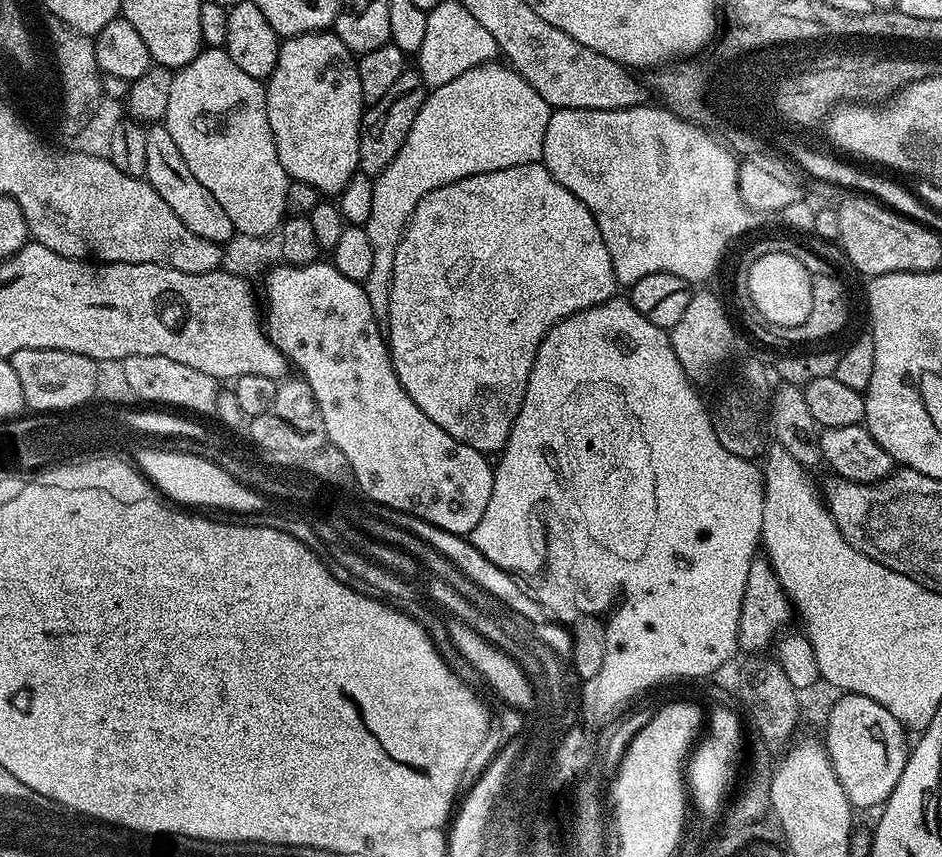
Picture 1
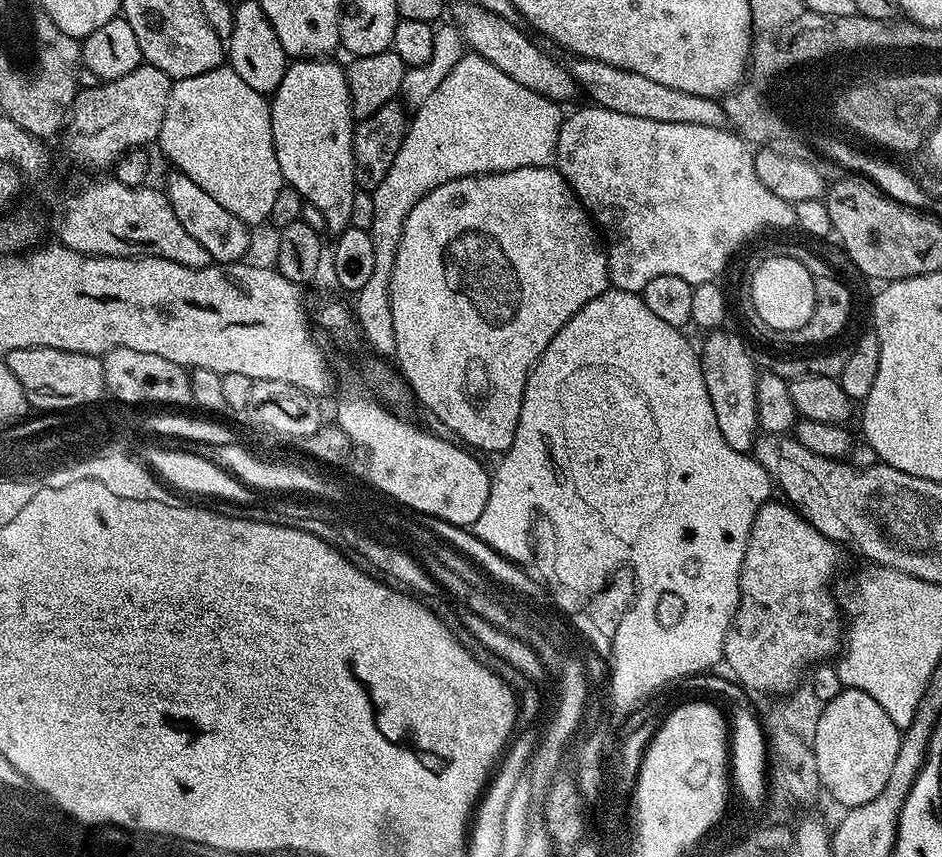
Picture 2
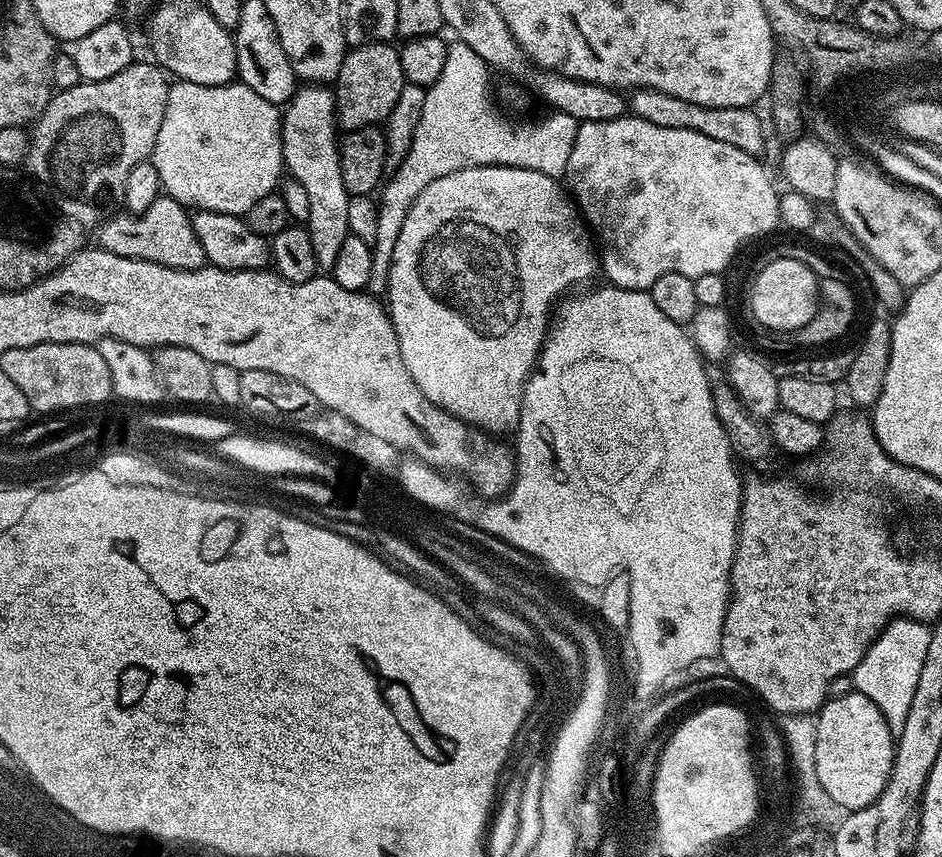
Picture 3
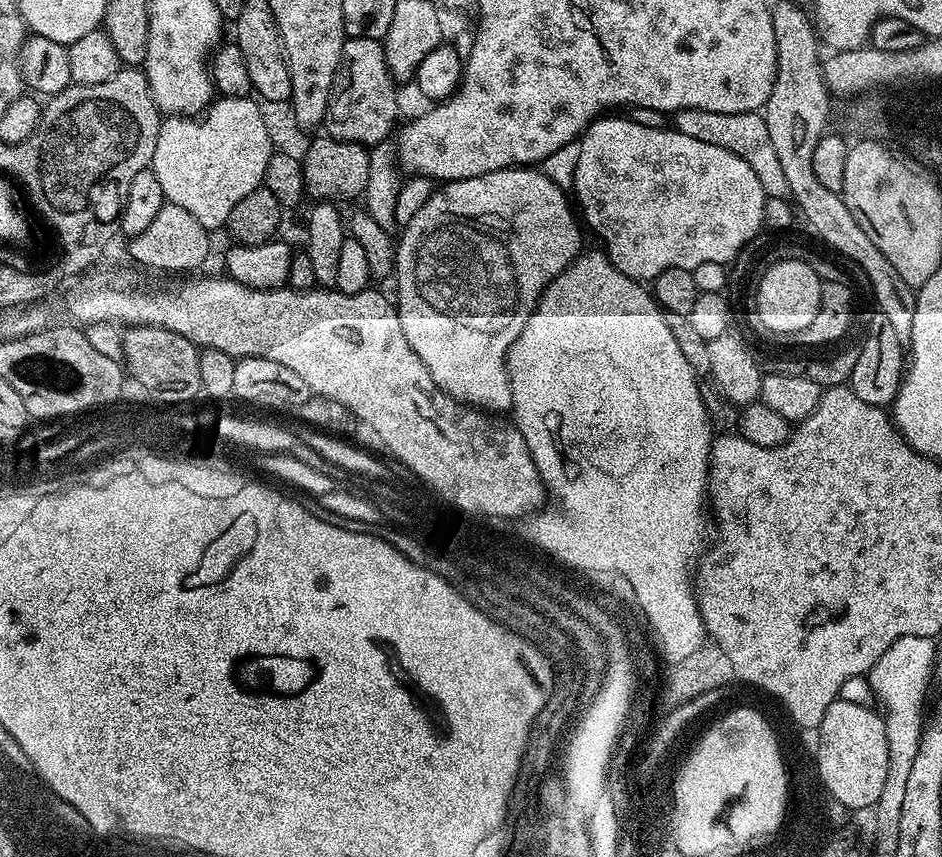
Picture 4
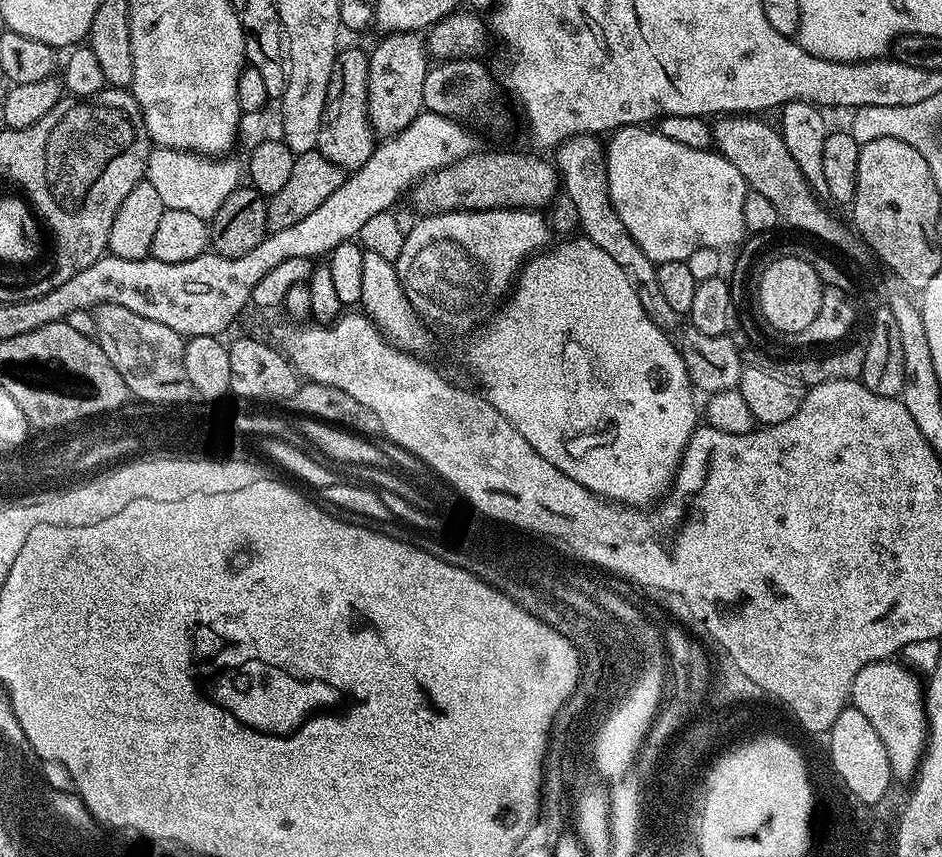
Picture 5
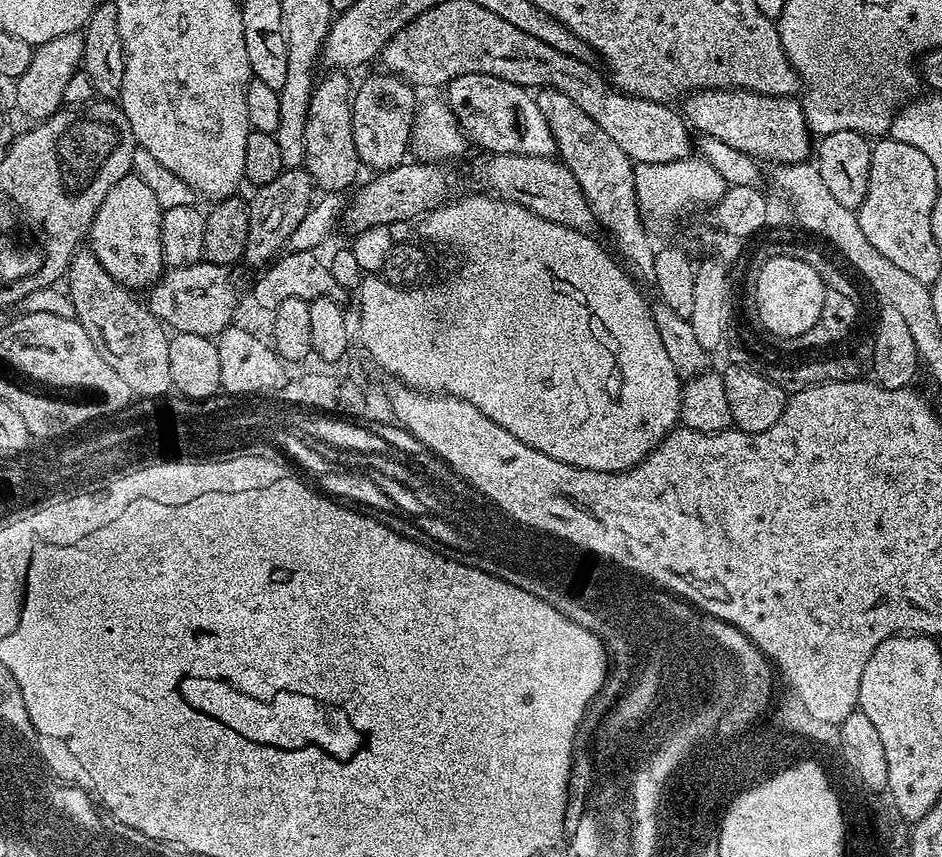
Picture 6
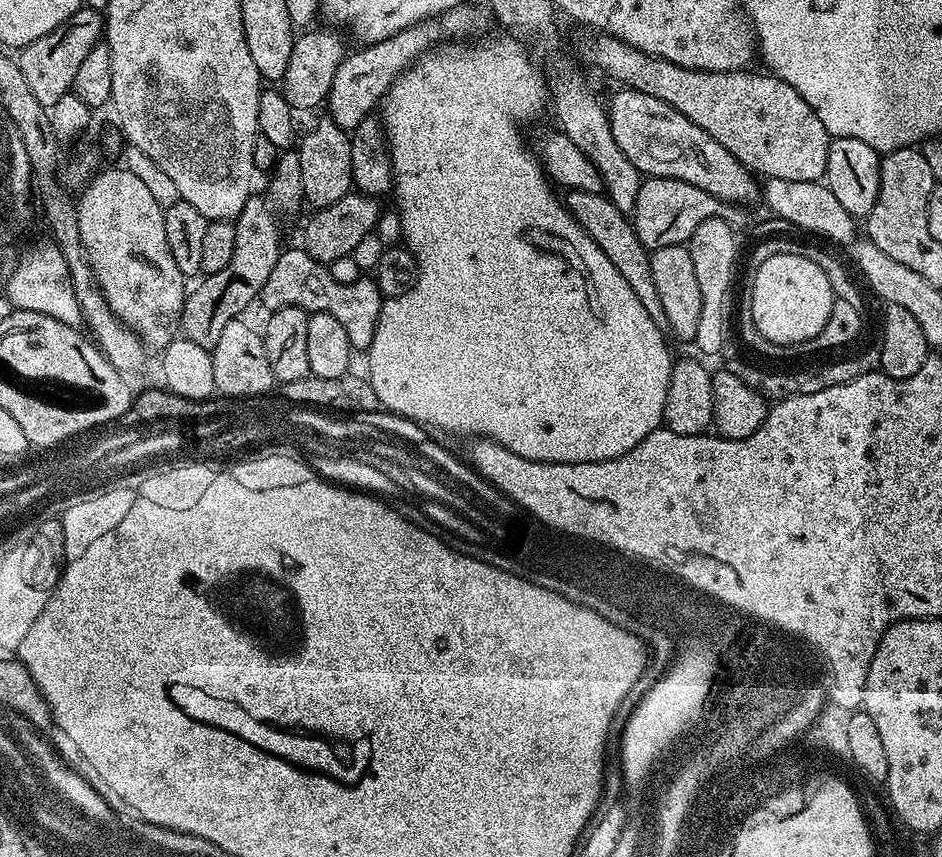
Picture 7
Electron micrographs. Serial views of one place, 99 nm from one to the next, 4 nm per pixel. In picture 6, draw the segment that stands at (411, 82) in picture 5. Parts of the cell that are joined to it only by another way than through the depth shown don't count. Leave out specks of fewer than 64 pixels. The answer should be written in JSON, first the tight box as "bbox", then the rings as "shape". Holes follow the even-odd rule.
{"bbox":[351,75,418,174],"shape":[[[381,75],[366,77],[351,97],[354,150],[358,150],[361,165],[365,169],[373,168],[371,171],[376,174],[405,163],[404,155],[410,152],[412,118],[418,107],[411,84],[397,75]]]}

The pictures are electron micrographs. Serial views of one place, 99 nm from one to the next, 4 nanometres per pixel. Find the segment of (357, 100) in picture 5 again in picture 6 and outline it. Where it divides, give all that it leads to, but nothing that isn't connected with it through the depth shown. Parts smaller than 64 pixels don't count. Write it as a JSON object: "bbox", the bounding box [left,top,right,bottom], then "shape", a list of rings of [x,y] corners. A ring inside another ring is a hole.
{"bbox":[303,70,362,194],"shape":[[[332,70],[327,75],[312,90],[310,110],[306,114],[306,154],[303,169],[310,174],[313,185],[321,193],[344,194],[348,187],[351,189],[357,183],[356,175],[362,172],[358,150],[354,150],[352,129],[350,97],[354,92],[354,84],[348,81],[349,73],[344,70]]]}

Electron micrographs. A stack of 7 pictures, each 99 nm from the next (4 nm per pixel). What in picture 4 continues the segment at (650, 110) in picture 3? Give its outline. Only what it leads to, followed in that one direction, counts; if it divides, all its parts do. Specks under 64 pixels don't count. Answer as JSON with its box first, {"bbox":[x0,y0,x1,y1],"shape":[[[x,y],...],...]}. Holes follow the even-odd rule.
{"bbox":[674,108,788,197],"shape":[[[687,108],[675,113],[674,120],[677,132],[687,134],[689,138],[698,138],[698,142],[710,142],[710,146],[722,146],[722,150],[730,150],[730,154],[738,154],[738,158],[754,170],[758,182],[762,182],[765,197],[788,196],[786,174],[782,174],[778,154],[774,154],[774,145],[770,142],[770,133],[766,131],[766,122],[760,112],[718,114],[714,110]]]}

